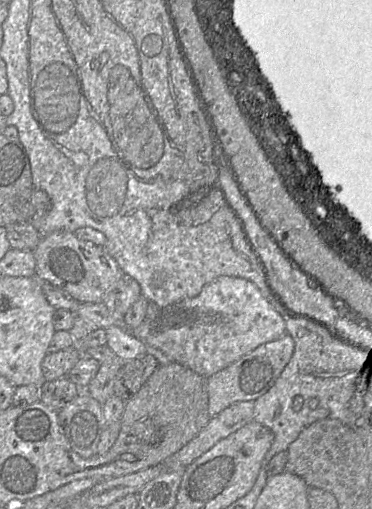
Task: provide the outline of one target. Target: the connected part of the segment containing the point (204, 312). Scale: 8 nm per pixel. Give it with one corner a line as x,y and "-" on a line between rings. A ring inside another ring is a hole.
221,276
205,285
200,293
194,297
178,301
165,307
159,307
152,317
146,317
134,330
124,323
124,316
112,313
104,303
80,303
73,311
76,316
87,319
97,328
106,329
118,326
129,330
146,346
162,351
171,362
180,363
204,378
216,374
250,353
258,346
276,340
286,334
283,317
261,295
258,288
244,278

